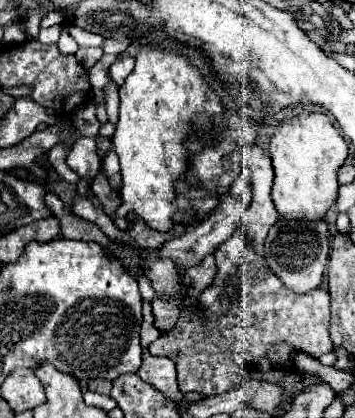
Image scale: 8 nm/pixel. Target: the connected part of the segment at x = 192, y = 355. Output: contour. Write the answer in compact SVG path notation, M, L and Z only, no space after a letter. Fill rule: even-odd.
M255 143L243 149L241 159L251 169L253 203L241 223L243 233L237 233L237 255L227 255L225 265L219 249L215 251L217 277L213 285L199 295L201 317L193 317L193 311L189 311L189 315L181 315L175 325L177 331L165 333L149 345L151 355L169 357L175 363L177 383L183 393L201 393L203 397L211 397L235 389L237 371L249 361L257 363L259 357L267 357L267 347L281 341L289 341L297 351L315 359L333 351L329 337L329 293L315 289L309 295L297 295L289 291L265 265L263 243L271 225L279 219L271 201L271 159Z

